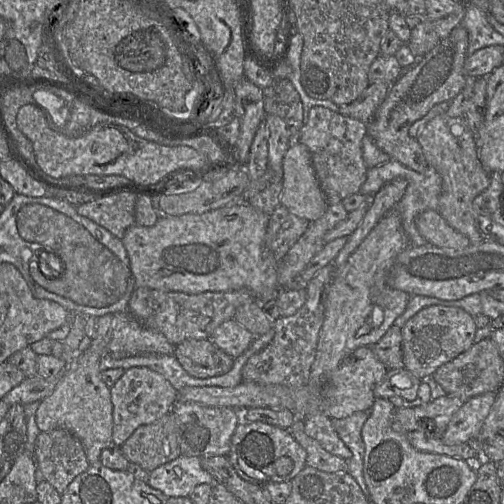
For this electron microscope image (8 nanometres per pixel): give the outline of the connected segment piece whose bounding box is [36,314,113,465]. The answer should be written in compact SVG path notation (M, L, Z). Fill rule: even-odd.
M106 314L97 318L96 336L91 339L89 347L81 353L76 353L74 358L67 362L62 380L53 393L40 402L36 411L36 424L39 430L41 432L47 432L53 429L63 429L74 435L83 444L89 465L100 461L101 452L113 444L113 406L110 388L105 385L100 376L100 359L105 354L106 347L112 338L112 320L113 314Z

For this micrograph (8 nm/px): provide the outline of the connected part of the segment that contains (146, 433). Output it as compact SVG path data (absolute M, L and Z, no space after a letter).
M169 413L152 424L138 427L120 449L130 463L139 465L148 473L175 460L181 452L177 441L177 424L174 416Z

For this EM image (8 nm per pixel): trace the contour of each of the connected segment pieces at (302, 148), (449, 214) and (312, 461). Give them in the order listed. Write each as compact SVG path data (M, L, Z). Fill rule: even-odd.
M293 142L284 155L280 204L310 223L327 210L309 149L304 144Z
M440 114L426 124L416 139L428 164L441 176L437 212L449 226L466 236L470 245L480 245L483 238L475 226L472 202L490 185L490 172L480 162L476 140L465 117Z
M297 419L289 432L306 452L306 466L326 473L348 472L347 461L328 453L319 442L305 433L303 419Z

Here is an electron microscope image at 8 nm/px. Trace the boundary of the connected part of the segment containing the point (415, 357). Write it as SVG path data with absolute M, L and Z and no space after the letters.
M432 305L412 316L402 327L402 359L404 369L423 382L441 367L474 344L474 317L462 308Z

